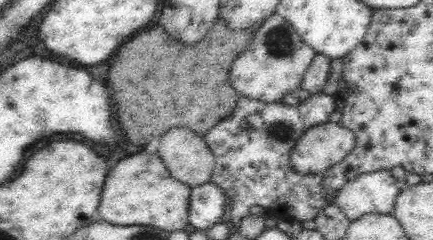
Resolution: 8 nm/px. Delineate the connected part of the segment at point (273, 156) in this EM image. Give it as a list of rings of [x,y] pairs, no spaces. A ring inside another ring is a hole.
[[[319,92],[309,95],[297,106],[289,106],[279,101],[266,103],[239,95],[231,114],[225,116],[223,120],[202,135],[216,160],[210,181],[222,188],[226,196],[232,200],[232,220],[239,222],[241,218],[249,216],[250,210],[255,204],[264,207],[272,219],[291,218],[300,222],[314,220],[315,216],[319,214],[319,210],[329,206],[329,203],[335,202],[336,194],[329,194],[322,188],[322,178],[325,174],[295,172],[290,167],[290,152],[297,140],[303,136],[304,131],[330,120],[329,116],[335,111],[337,99],[337,96]],[[247,116],[251,116],[251,130],[246,130],[241,126],[241,122]]]

